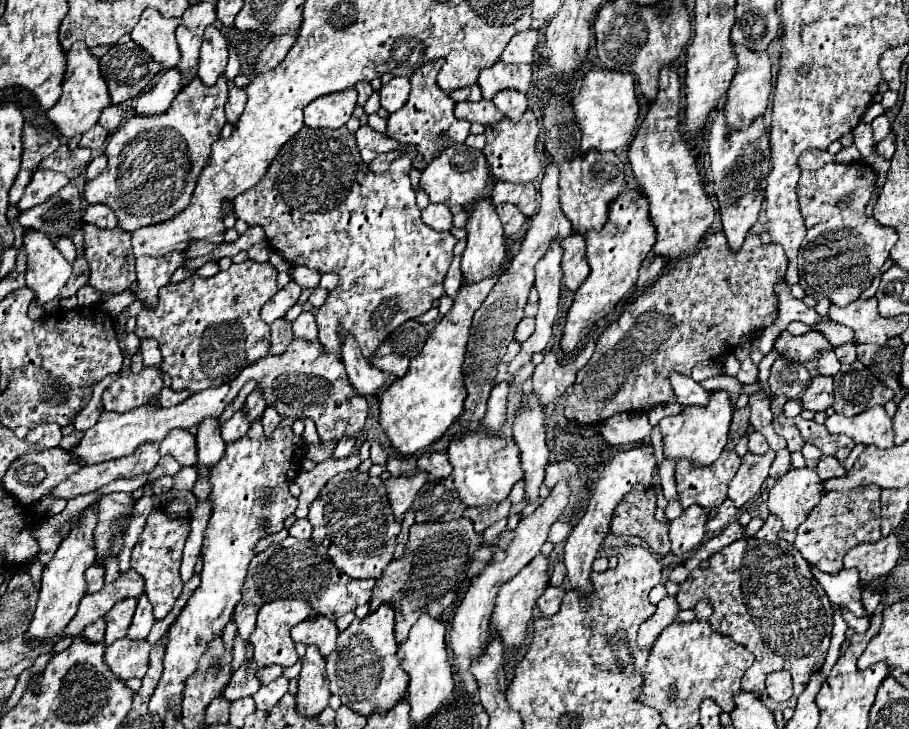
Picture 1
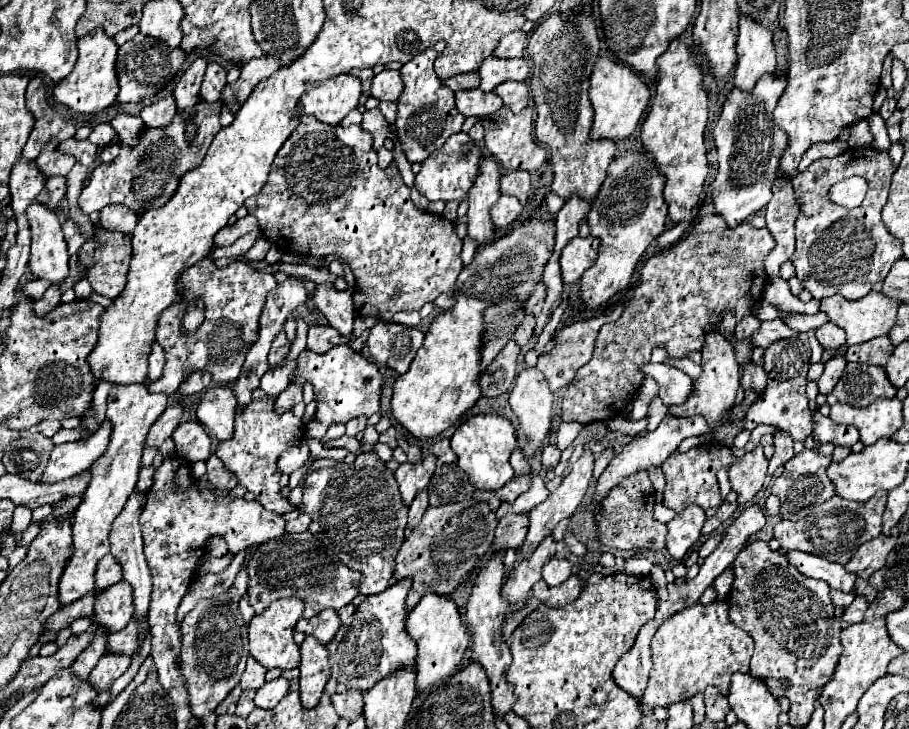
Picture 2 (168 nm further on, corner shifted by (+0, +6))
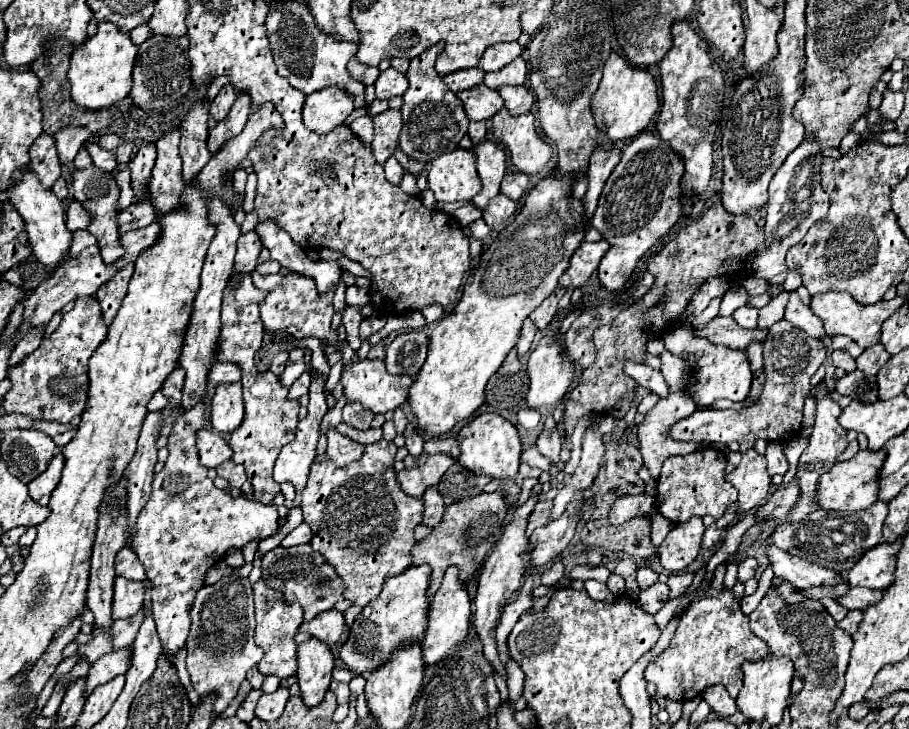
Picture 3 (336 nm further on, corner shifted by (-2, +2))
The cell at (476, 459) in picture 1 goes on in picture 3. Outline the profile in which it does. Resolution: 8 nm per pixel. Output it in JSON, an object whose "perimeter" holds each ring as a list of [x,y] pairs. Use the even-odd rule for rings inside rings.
{"perimeter":[[[481,413],[471,419],[457,435],[461,455],[459,463],[477,475],[491,475],[493,479],[513,479],[517,477],[519,457],[521,457],[521,439],[515,425],[495,413]]]}

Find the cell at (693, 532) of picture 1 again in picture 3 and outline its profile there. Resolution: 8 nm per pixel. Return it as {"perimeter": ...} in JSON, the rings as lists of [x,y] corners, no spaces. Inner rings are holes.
{"perimeter":[[[691,517],[691,521],[677,523],[669,531],[661,547],[657,549],[661,567],[671,573],[679,573],[687,569],[699,553],[703,531],[705,531],[705,525],[701,517]]]}

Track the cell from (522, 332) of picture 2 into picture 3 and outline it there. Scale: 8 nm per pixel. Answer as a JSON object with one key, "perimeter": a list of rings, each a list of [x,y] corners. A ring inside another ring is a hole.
{"perimeter":[[[527,319],[527,321],[523,323],[521,337],[519,337],[519,343],[517,343],[517,353],[519,353],[519,357],[525,357],[525,355],[531,351],[535,333],[537,333],[537,327],[531,323],[531,319]]]}

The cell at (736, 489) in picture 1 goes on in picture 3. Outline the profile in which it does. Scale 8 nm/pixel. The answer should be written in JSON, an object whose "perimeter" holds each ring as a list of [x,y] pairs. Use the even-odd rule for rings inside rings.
{"perimeter":[[[749,449],[743,455],[741,463],[731,473],[727,473],[727,481],[739,491],[737,513],[747,513],[751,509],[757,509],[761,501],[767,497],[771,485],[765,457],[761,457],[755,449]]]}

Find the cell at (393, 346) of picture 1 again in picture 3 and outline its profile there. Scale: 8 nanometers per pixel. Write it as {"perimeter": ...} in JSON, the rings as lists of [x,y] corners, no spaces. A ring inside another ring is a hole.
{"perimeter":[[[421,331],[399,333],[387,349],[387,371],[391,375],[417,375],[427,357],[429,337]]]}

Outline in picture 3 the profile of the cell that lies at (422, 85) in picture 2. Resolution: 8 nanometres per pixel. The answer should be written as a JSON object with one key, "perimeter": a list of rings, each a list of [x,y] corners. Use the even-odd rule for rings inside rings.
{"perimeter":[[[437,43],[429,47],[425,53],[419,57],[411,59],[407,79],[409,79],[409,89],[403,95],[403,129],[399,137],[399,147],[403,153],[411,155],[417,161],[429,163],[437,159],[441,153],[449,153],[459,147],[459,141],[465,137],[469,119],[465,117],[461,99],[447,89],[443,83],[443,77],[435,71],[435,59],[443,51],[443,45]]]}

